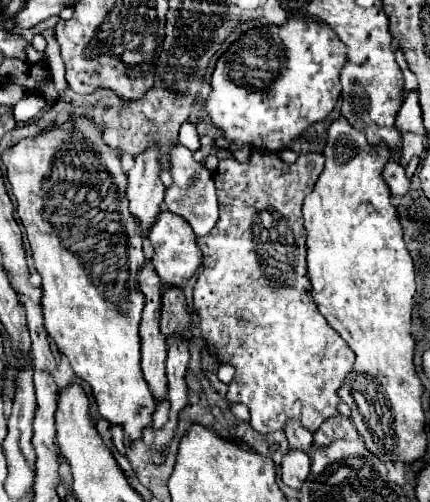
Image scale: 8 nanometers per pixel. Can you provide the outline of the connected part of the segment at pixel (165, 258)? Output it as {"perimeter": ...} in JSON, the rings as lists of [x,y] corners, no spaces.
{"perimeter":[[[160,212],[158,220],[154,222],[150,234],[148,234],[152,246],[154,246],[154,256],[152,264],[156,274],[160,276],[162,284],[174,284],[176,288],[184,288],[186,282],[196,274],[196,270],[202,266],[202,252],[196,246],[196,236],[192,228],[186,224],[186,220],[180,220],[172,212]]]}

